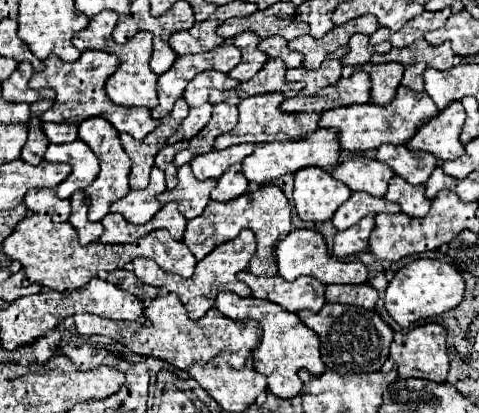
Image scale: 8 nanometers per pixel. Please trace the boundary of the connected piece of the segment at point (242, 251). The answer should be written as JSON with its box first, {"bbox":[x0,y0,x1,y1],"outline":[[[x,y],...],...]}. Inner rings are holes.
{"bbox":[133,230,255,320],"outline":[[[243,230],[237,238],[233,238],[231,242],[225,242],[223,246],[217,246],[211,254],[207,254],[207,258],[203,258],[197,264],[193,278],[179,278],[177,274],[169,274],[169,272],[161,270],[151,258],[135,258],[133,266],[135,266],[135,276],[141,282],[145,282],[149,286],[165,288],[165,290],[177,294],[179,300],[183,302],[183,306],[187,308],[189,318],[199,320],[213,306],[213,302],[215,302],[215,298],[221,290],[231,290],[239,296],[249,296],[251,294],[251,290],[247,286],[239,286],[237,272],[241,272],[249,266],[249,260],[253,258],[253,254],[255,254],[255,234],[251,230]]]}

